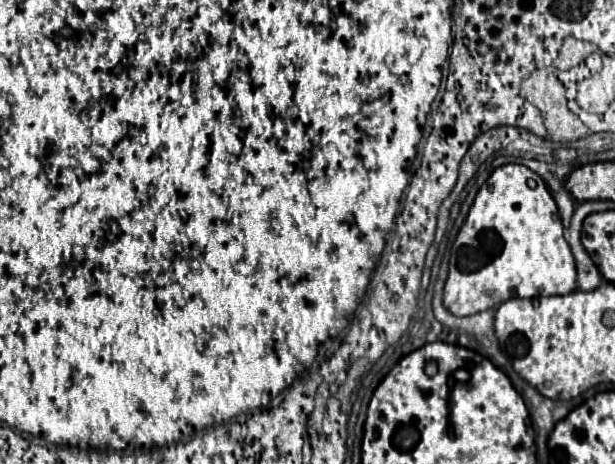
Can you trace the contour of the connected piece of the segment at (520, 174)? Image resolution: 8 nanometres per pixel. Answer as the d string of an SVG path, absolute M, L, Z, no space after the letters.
M508 163L498 167L480 187L468 217L450 249L450 271L444 285L444 307L458 315L474 315L498 307L512 297L568 295L576 287L576 267L570 247L564 239L564 227L558 207L546 189L546 183L528 167Z

